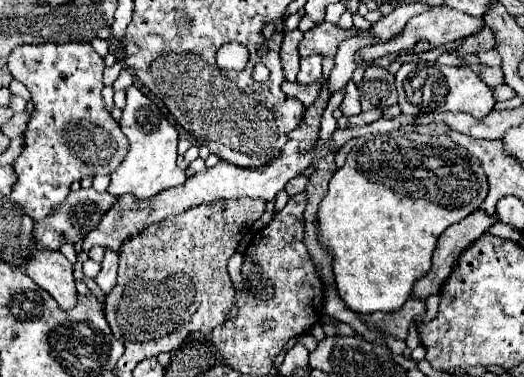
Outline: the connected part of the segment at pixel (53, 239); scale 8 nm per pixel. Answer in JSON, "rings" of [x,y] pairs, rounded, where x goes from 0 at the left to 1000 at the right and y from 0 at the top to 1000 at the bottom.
{"rings":[[[179,499],[168,504],[149,504],[149,509],[134,509],[134,520],[126,525],[126,541],[111,546],[111,557],[92,573],[80,589],[65,594],[65,637],[73,642],[76,658],[95,658],[95,663],[115,663],[115,653],[122,642],[145,642],[156,621],[172,615],[183,605],[183,594],[191,589],[191,578],[198,573],[198,562],[210,552],[210,541],[218,541],[218,520],[210,520],[206,509],[187,515]]]}

